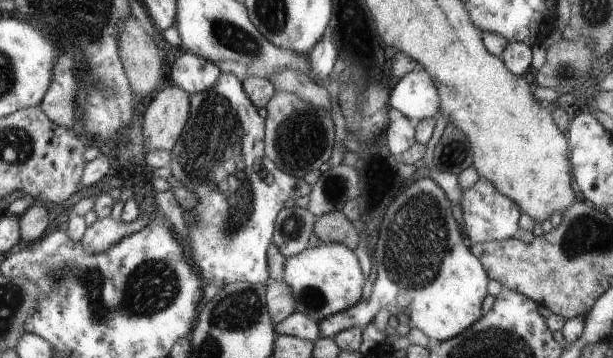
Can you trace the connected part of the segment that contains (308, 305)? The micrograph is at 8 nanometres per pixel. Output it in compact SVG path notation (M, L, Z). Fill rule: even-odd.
M321 242L315 247L305 247L300 253L285 258L280 280L290 288L295 312L303 313L317 322L358 303L363 285L363 275L353 249L336 242Z

